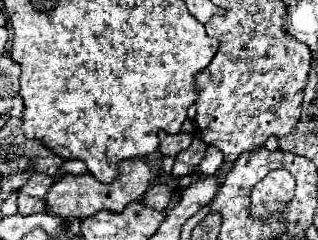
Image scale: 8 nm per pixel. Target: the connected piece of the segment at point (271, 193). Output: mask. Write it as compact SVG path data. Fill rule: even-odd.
M274 170L252 190L252 216L282 212L284 204L294 196L294 176L288 170Z

